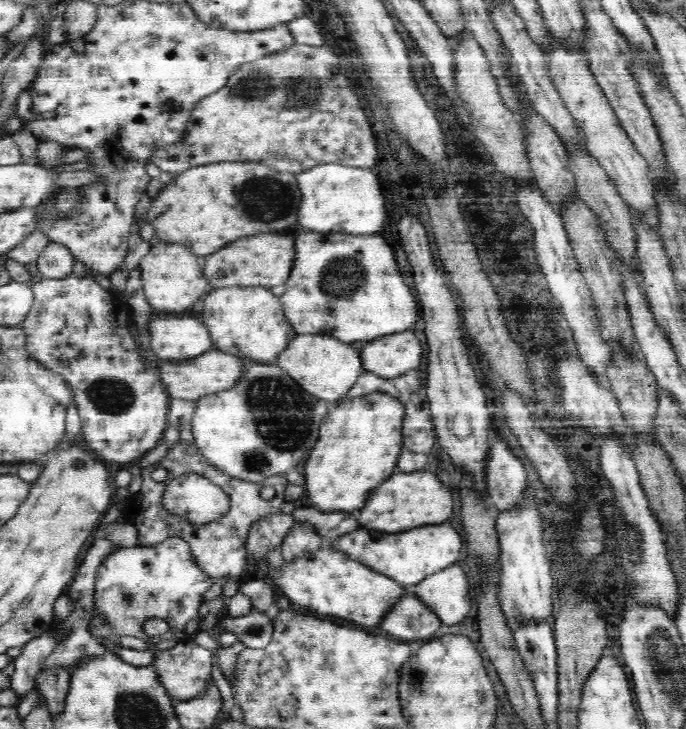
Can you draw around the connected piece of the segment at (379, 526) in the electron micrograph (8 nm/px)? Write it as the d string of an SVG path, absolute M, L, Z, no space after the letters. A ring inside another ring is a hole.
M416 472L416 476L392 476L388 484L382 484L380 490L376 490L376 496L372 502L366 502L366 506L360 512L360 524L368 530L382 530L382 532L402 532L416 528L416 526L436 525L450 521L454 512L452 492L442 485L436 475L428 472Z

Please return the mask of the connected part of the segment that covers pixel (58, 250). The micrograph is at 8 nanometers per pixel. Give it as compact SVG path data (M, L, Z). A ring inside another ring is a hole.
M50 242L36 262L42 278L58 281L72 276L76 257L66 245Z

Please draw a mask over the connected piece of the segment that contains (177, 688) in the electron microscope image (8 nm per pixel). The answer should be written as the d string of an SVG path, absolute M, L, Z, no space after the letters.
M181 641L171 650L157 650L153 666L158 669L166 691L174 700L187 699L200 692L205 684L211 681L212 660L215 658L212 650L200 647L192 641Z

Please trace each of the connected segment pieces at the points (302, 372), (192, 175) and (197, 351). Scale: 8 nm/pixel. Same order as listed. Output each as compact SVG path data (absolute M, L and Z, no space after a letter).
M312 334L296 336L279 356L277 366L280 371L290 376L292 381L296 381L300 389L308 392L308 395L324 403L338 404L347 399L350 390L365 372L360 355L351 346L335 338Z
M220 162L192 168L175 175L160 194L152 200L146 222L156 227L156 236L164 243L180 244L203 259L232 240L258 234L291 234L300 231L302 191L294 173L280 171L266 163Z
M155 314L150 324L151 347L170 365L192 363L214 350L209 335L199 315Z

